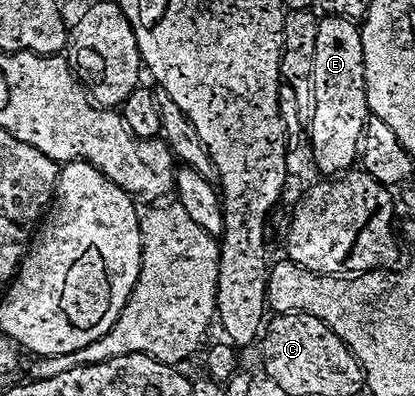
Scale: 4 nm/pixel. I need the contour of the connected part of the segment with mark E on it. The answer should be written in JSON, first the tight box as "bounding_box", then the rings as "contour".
{"bounding_box":[309,16,369,176],"contour":[[[323,16],[319,18],[319,23],[317,24],[317,36],[315,37],[315,47],[313,48],[313,68],[311,69],[311,104],[309,107],[309,113],[311,113],[311,158],[315,161],[315,166],[320,170],[320,175],[323,176],[335,176],[340,172],[346,172],[356,165],[357,162],[357,140],[361,136],[364,124],[367,123],[369,117],[369,111],[367,109],[367,89],[364,88],[365,84],[365,68],[363,67],[363,45],[361,44],[361,36],[359,35],[360,27],[356,25],[354,21],[350,18],[336,18],[334,16]]]}

